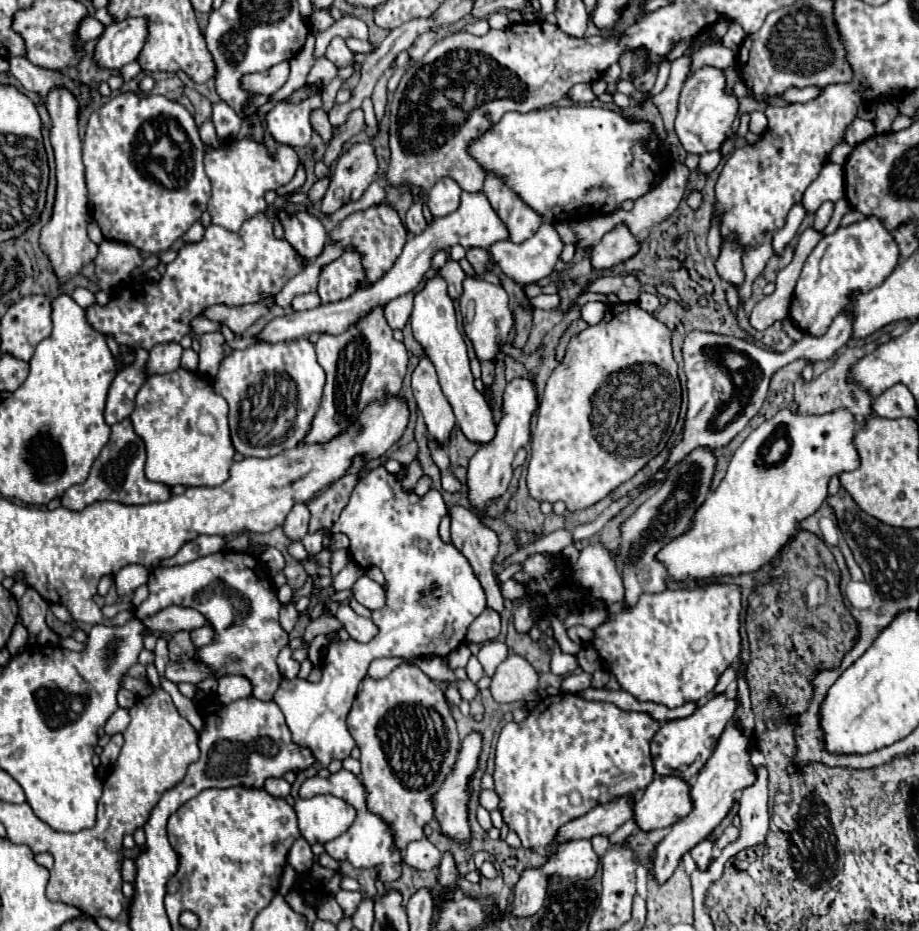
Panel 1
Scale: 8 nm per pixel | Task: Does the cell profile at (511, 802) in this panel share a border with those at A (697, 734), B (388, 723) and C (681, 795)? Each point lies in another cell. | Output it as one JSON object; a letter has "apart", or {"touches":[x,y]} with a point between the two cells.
{"A":{"touches":[649,749]},"B":"apart","C":{"touches":[646,786]}}

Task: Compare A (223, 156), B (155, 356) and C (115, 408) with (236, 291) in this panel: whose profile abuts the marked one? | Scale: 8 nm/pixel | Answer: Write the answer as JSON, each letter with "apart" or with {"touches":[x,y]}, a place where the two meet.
{"A":{"touches":[240,226]},"B":{"touches":[163,343]},"C":{"touches":[141,348]}}

